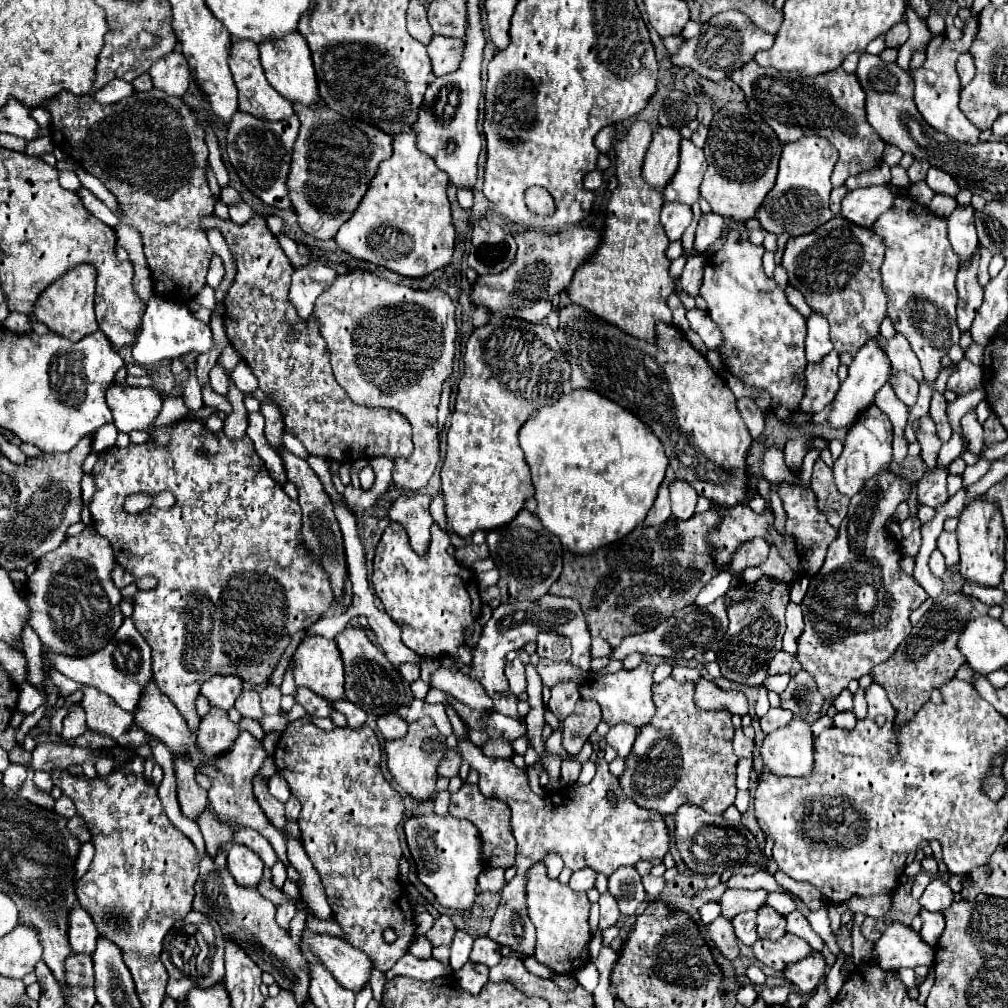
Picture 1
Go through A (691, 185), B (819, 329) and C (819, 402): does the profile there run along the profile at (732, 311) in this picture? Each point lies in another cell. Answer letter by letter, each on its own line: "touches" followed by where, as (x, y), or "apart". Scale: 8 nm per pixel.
A: apart
B: touches (804, 342)
C: touches (805, 387)

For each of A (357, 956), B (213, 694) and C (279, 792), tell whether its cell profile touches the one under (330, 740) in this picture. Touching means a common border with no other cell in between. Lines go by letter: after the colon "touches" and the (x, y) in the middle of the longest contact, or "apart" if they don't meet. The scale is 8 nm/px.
A: touches (360, 951)
B: apart
C: touches (286, 782)

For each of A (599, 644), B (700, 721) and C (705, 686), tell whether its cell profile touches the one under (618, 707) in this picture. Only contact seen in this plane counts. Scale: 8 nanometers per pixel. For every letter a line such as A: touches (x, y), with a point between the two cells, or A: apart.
A: apart
B: touches (654, 707)
C: apart

